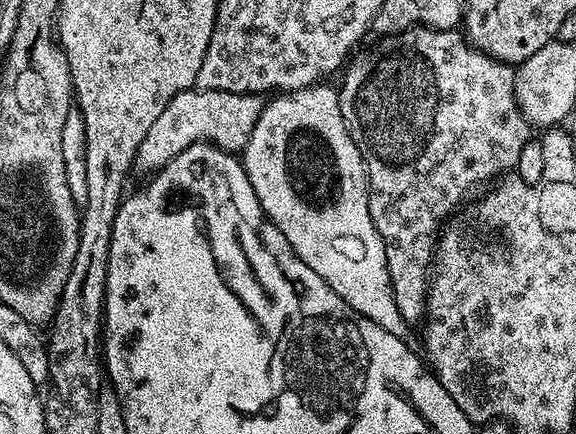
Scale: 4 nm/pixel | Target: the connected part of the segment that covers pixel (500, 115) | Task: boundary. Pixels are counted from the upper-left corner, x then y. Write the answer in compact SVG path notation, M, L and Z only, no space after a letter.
M418 26L408 28L405 32L386 35L378 40L381 41L374 48L367 49L362 56L354 55L351 63L344 69L344 72L346 71L345 81L339 84L341 117L365 163L365 173L369 179L371 222L375 222L375 230L379 230L379 238L383 238L383 246L387 254L387 274L391 274L391 290L395 294L395 306L399 306L399 314L403 314L406 325L413 326L413 323L416 320L418 323L425 314L425 298L429 290L431 265L435 259L439 229L443 222L448 221L454 215L454 213L452 214L453 207L460 202L461 195L472 184L481 184L484 180L489 179L492 181L494 178L516 169L523 146L530 143L531 125L522 114L521 107L517 105L517 95L515 94L517 78L514 65L505 64L502 60L496 60L485 52L480 52L465 39L460 31Z

